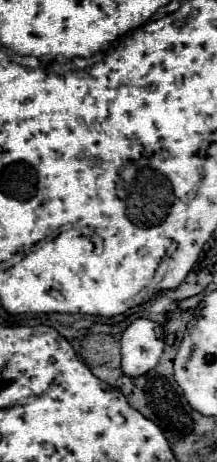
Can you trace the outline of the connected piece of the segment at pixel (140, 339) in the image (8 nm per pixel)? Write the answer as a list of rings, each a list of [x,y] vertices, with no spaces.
[[[137,318],[129,324],[121,336],[123,374],[135,378],[155,368],[165,346],[163,338],[163,326],[149,318]]]

